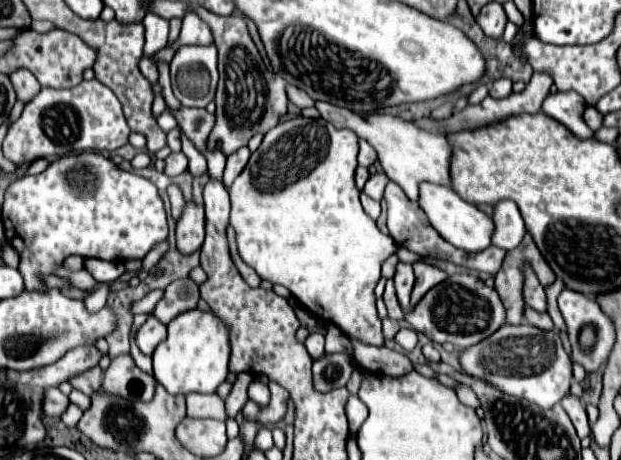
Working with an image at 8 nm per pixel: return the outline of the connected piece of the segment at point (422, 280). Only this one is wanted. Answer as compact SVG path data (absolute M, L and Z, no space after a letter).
M426 261L414 263L414 275L416 275L416 285L412 291L412 305L416 305L418 299L422 299L422 295L426 291L430 291L434 285L442 283L448 277L442 269L438 269L436 265L430 265Z

